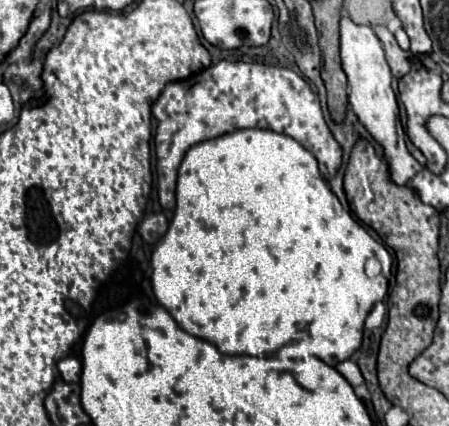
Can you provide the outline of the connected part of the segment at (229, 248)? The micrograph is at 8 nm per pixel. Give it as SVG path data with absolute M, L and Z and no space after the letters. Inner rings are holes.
M238 129L216 139L202 141L188 149L178 169L176 183L176 211L172 223L156 245L152 253L152 289L158 303L176 319L176 323L190 335L204 339L220 349L226 355L256 355L256 357L276 357L276 359L306 359L308 355L322 359L328 365L338 365L348 359L362 343L362 329L368 311L374 303L382 301L388 293L388 277L392 267L392 257L384 245L374 241L360 225L352 219L348 211L340 205L338 197L332 193L324 177L320 175L316 157L306 151L298 141L288 135L270 131L270 129ZM374 255L382 263L382 273L374 279L368 279L364 273L366 259Z

